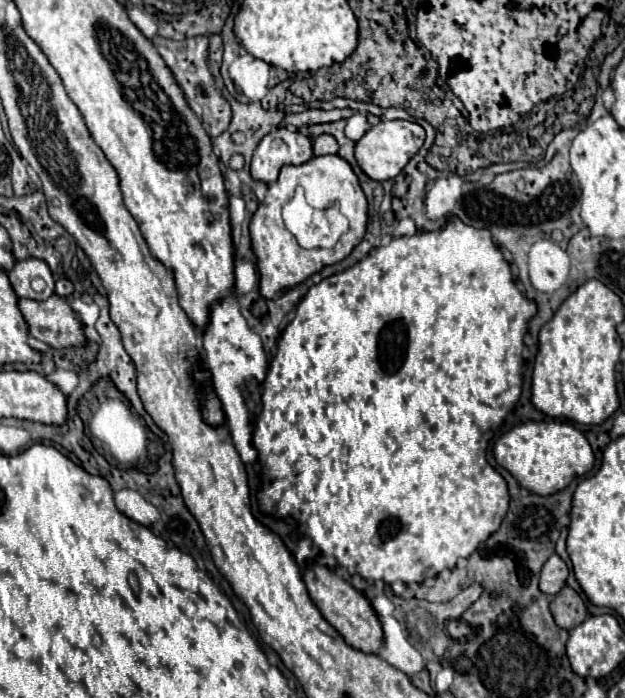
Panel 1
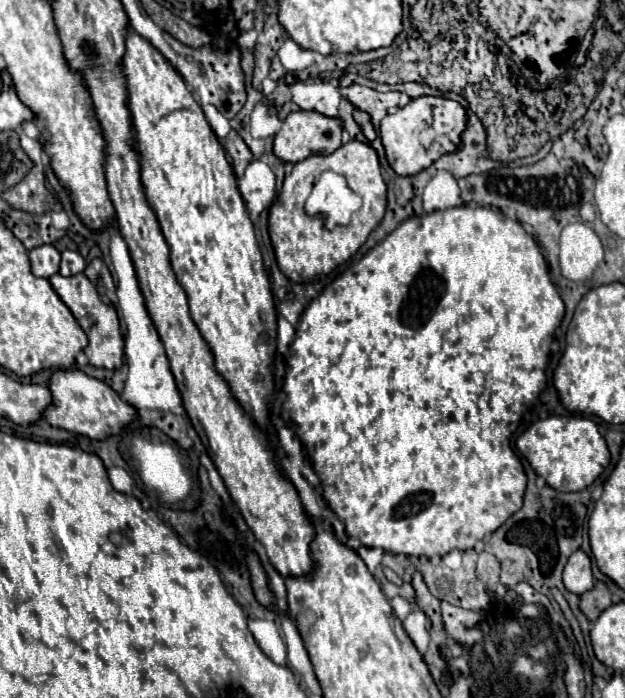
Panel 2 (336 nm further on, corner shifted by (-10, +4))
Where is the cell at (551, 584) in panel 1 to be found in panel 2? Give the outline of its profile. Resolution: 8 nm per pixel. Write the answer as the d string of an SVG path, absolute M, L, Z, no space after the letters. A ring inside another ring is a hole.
M578 549L576 553L572 553L572 557L568 559L568 565L564 567L564 587L570 593L582 595L590 591L592 585L594 585L594 577L592 577L590 559L582 549Z

